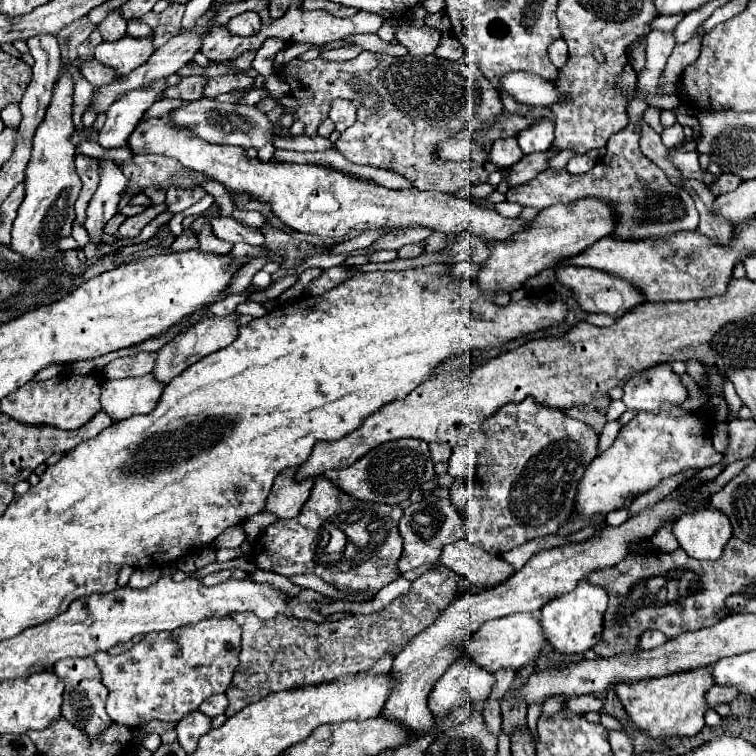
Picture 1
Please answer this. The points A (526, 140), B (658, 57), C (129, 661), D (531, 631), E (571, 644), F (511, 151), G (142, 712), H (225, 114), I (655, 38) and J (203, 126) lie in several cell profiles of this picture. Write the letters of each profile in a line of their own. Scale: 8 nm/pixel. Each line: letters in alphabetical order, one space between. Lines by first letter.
A
B I
C G
D
E
F
H J

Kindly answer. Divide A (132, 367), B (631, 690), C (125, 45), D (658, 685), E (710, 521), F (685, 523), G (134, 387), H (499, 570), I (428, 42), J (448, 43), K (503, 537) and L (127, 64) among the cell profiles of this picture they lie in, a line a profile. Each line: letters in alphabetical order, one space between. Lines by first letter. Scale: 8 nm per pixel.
A
B D
C L
E F
G
H
I
J
K

